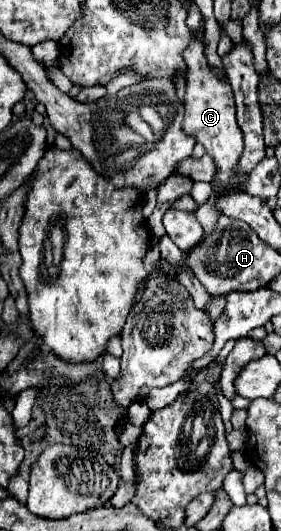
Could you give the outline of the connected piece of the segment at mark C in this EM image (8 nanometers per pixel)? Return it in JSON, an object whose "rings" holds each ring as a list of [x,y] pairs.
{"rings":[[[192,40],[188,48],[184,50],[184,62],[186,62],[186,94],[184,94],[184,132],[192,134],[204,148],[206,154],[212,156],[218,174],[214,178],[214,184],[224,188],[232,184],[232,174],[238,166],[238,160],[242,156],[244,140],[240,136],[240,128],[236,124],[236,108],[232,100],[232,88],[228,82],[218,80],[204,56],[204,44],[200,40]]]}

